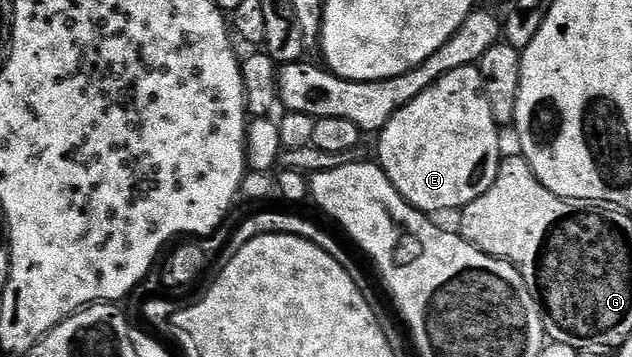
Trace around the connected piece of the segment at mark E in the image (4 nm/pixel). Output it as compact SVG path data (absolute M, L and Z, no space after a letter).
M478 66L456 67L456 71L448 71L444 79L432 83L428 91L416 95L412 103L400 107L400 111L396 111L392 119L388 119L388 123L376 137L376 161L403 199L422 213L439 215L445 209L460 211L468 203L472 203L472 199L480 199L480 195L484 195L484 191L488 191L488 187L492 187L496 179L504 156L498 133L500 126L496 119L492 119L492 107L488 107Z

